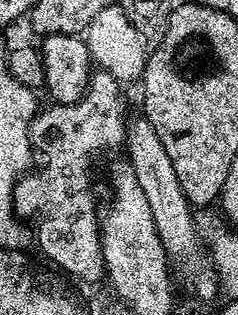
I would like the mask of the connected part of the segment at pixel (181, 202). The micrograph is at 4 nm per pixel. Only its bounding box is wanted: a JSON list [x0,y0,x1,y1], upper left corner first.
[123,117,218,298]

